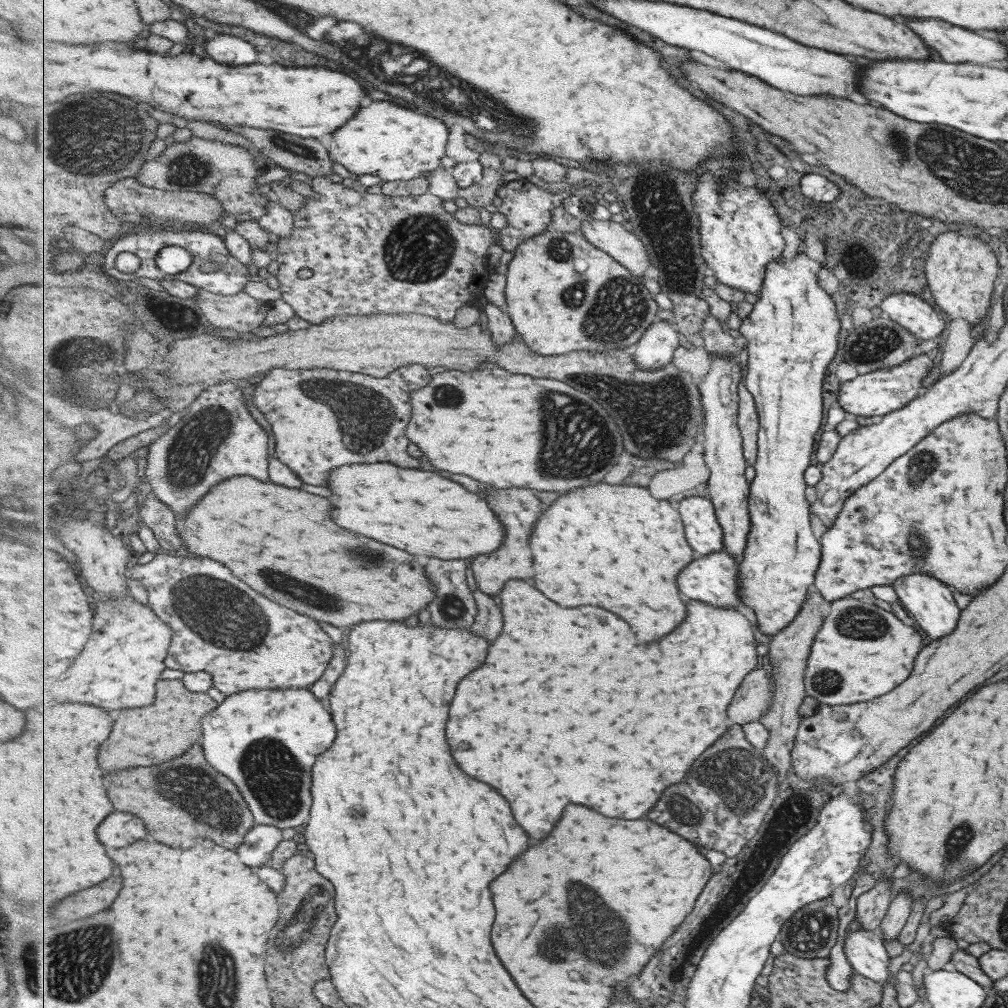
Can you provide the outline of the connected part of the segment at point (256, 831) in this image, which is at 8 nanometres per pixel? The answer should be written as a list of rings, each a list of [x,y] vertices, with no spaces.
[[[255,825],[245,837],[245,844],[239,848],[241,860],[259,870],[260,866],[270,865],[273,852],[283,841],[283,830],[275,826]]]

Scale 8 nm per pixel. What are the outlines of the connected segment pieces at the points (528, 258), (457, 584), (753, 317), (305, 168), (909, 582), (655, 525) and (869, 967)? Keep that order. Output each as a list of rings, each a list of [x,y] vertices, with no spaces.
[[[547,230],[527,238],[515,251],[507,276],[505,306],[509,308],[518,336],[543,356],[561,356],[577,350],[611,352],[633,349],[648,328],[658,320],[659,306],[654,295],[647,290],[643,278],[635,276],[625,265],[591,244],[582,234]]]
[[[431,558],[429,560],[429,576],[433,576],[435,584],[439,586],[439,594],[437,598],[429,604],[431,608],[431,621],[439,628],[469,628],[475,622],[478,606],[473,591],[467,584],[467,562],[465,560],[439,560],[439,558]]]
[[[805,250],[795,254],[793,258],[781,256],[779,260],[773,260],[769,264],[764,288],[754,304],[754,309],[747,318],[741,320],[741,326],[738,327],[748,340],[745,382],[756,400],[760,416],[758,459],[754,465],[755,477],[751,482],[752,494],[749,496],[753,528],[749,533],[744,560],[740,564],[739,593],[743,595],[743,604],[748,606],[749,614],[754,618],[759,632],[772,636],[795,621],[804,604],[805,590],[813,582],[811,574],[816,574],[815,570],[819,570],[817,564],[820,564],[819,544],[811,534],[809,508],[803,496],[803,471],[809,466],[809,454],[813,452],[815,434],[821,426],[821,378],[825,366],[835,354],[835,340],[839,332],[833,302],[817,286],[815,272],[822,267],[821,262],[808,258]]]
[[[217,124],[216,126],[244,136],[265,156],[284,169],[303,172],[309,177],[329,176],[329,174],[333,174],[333,161],[330,158],[330,152],[321,144],[321,140],[301,138],[285,132],[279,132],[279,130],[261,130],[247,126],[227,128],[227,126],[221,126],[221,124]]]
[[[909,574],[909,576],[895,580],[891,586],[900,605],[911,614],[911,618],[919,624],[921,630],[925,632],[925,636],[931,641],[947,636],[958,624],[961,610],[951,597],[953,590],[945,586],[943,582],[939,582],[927,574]]]
[[[601,482],[591,488],[583,487],[565,494],[567,496],[561,494],[558,497],[559,500],[545,512],[541,524],[537,524],[537,536],[533,536],[533,552],[537,552],[537,580],[535,580],[537,588],[541,588],[541,592],[545,592],[545,596],[549,596],[551,600],[557,600],[557,604],[561,604],[565,608],[575,608],[575,606],[585,606],[585,604],[609,608],[613,614],[623,618],[629,624],[638,644],[651,644],[651,642],[665,638],[665,634],[671,634],[687,618],[687,604],[677,586],[677,576],[698,556],[692,545],[689,544],[679,508],[673,508],[673,504],[669,500],[653,498],[653,494],[641,486],[611,486],[611,484]]]
[[[858,929],[852,934],[846,934],[843,953],[857,974],[882,985],[889,980],[889,957],[876,932]]]

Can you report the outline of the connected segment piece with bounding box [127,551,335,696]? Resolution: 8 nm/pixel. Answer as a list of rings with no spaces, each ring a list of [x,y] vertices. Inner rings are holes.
[[[159,552],[148,563],[138,565],[135,564],[129,570],[127,570],[128,580],[138,580],[147,590],[148,603],[152,606],[153,610],[157,613],[157,616],[161,617],[161,620],[165,621],[165,624],[169,624],[173,630],[173,641],[169,647],[165,665],[167,668],[173,670],[181,670],[185,674],[193,672],[209,672],[213,674],[214,686],[218,688],[223,694],[231,696],[233,694],[239,694],[239,692],[245,692],[245,690],[279,690],[279,688],[307,688],[310,689],[329,667],[329,662],[335,654],[333,649],[333,640],[331,636],[319,626],[317,620],[313,620],[313,617],[305,616],[305,613],[295,612],[292,608],[285,608],[273,600],[269,600],[267,596],[259,594],[257,590],[249,588],[249,584],[245,584],[243,580],[239,580],[227,566],[223,566],[221,562],[215,562],[215,560],[207,560],[207,558],[195,558],[181,557],[168,554],[168,552]]]

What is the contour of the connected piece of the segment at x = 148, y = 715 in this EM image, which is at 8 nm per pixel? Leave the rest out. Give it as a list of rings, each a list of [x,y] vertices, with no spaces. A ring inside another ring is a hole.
[[[182,679],[160,680],[157,696],[149,708],[123,710],[115,722],[113,736],[101,748],[101,768],[119,772],[139,766],[155,766],[183,756],[197,740],[202,740],[204,716],[219,707],[209,693],[191,692]]]

